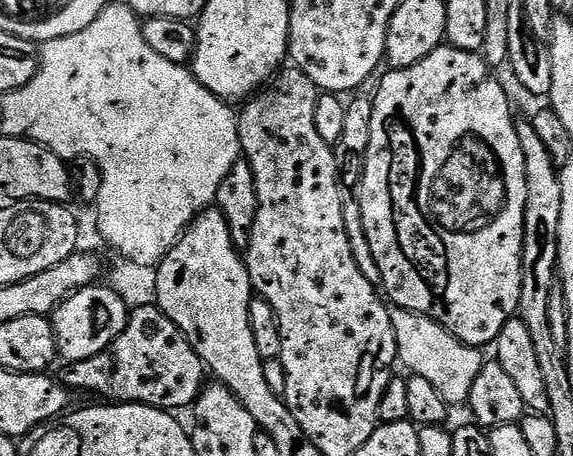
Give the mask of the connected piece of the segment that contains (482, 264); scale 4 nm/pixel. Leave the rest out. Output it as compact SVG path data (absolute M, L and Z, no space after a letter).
M441 46L435 48L426 58L422 58L422 62L418 62L414 66L406 66L405 68L392 68L384 77L379 77L380 85L377 86L376 92L372 96L372 105L374 106L374 118L370 118L370 146L368 153L364 159L364 171L360 177L358 185L358 199L360 201L360 209L362 210L362 226L366 230L366 238L370 242L370 250L374 254L374 262L378 262L378 270L382 274L382 288L386 293L387 299L391 301L395 307L405 308L411 312L417 312L423 316L428 316L432 320L437 320L447 332L452 332L460 339L463 344L469 344L472 348L483 349L484 344L488 346L495 345L498 334L502 334L502 326L506 326L506 322L510 322L520 311L520 299L522 298L522 258L524 257L524 215L526 214L526 158L522 154L522 142L518 142L518 134L516 133L517 121L512 120L512 104L508 101L508 96L504 93L504 88L500 85L500 80L495 71L489 68L483 55L475 52L467 52L466 50L458 50L451 46Z

